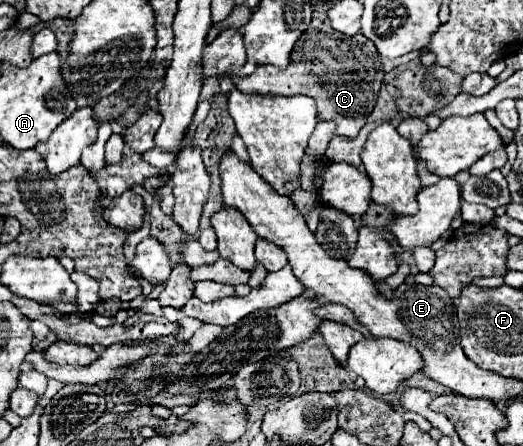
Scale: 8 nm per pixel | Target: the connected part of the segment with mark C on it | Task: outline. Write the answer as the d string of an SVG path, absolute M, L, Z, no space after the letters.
M328 21L322 23L318 29L308 29L302 39L296 43L292 55L290 55L290 67L280 69L274 65L262 65L256 67L256 71L248 77L230 75L236 89L242 93L254 93L254 95L310 95L316 99L318 117L322 121L334 119L338 123L338 129L344 137L358 135L358 131L364 127L368 115L372 113L380 87L384 83L384 69L380 55L362 33L358 35L338 35L330 27Z

